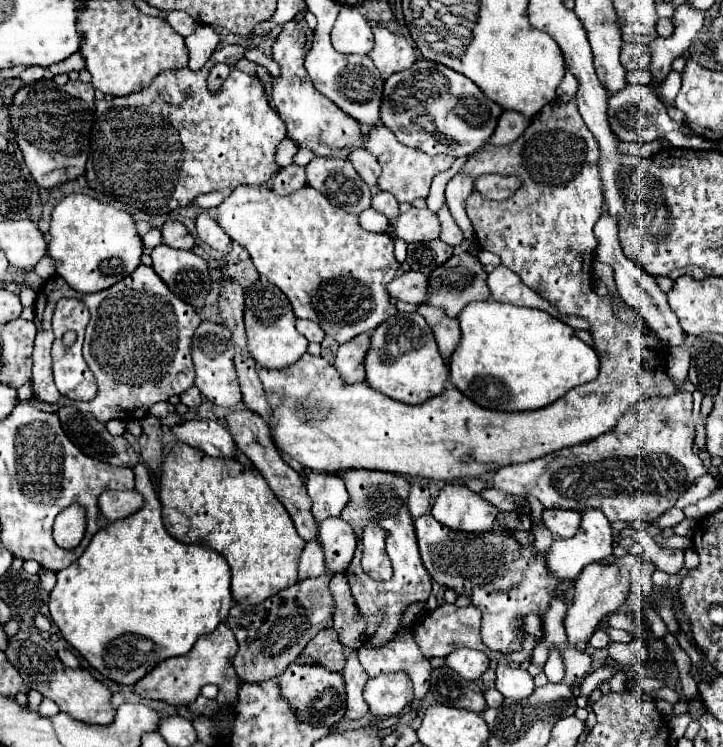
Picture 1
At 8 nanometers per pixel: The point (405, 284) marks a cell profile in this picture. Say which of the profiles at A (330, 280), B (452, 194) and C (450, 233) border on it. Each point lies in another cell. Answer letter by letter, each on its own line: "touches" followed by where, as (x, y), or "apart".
A: touches (387, 289)
B: apart
C: apart

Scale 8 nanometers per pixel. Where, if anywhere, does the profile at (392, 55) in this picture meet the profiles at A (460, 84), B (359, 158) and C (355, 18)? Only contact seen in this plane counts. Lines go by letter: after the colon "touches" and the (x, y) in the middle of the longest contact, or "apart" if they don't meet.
A: touches (401, 71)
B: apart
C: touches (373, 40)

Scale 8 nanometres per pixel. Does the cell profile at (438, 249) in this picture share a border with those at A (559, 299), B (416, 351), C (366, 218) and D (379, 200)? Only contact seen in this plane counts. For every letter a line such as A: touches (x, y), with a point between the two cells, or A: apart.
A: apart
B: apart
C: apart
D: apart

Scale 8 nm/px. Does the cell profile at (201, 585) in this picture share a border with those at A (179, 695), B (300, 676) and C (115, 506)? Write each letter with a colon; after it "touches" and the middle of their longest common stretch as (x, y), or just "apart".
A: touches (178, 654)
B: apart
C: touches (126, 516)

